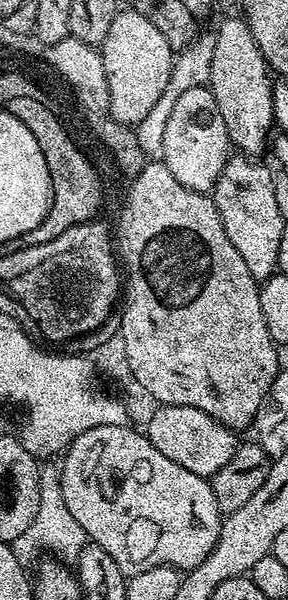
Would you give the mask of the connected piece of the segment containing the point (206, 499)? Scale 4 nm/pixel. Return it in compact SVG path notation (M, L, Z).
M126 424L120 426L96 426L92 430L84 430L84 434L80 434L70 443L70 447L66 449L61 457L61 460L63 459L62 464L60 463L64 504L68 506L72 518L76 518L76 522L80 522L87 541L104 546L104 550L108 550L108 554L112 554L116 566L120 566L120 570L126 573L127 577L135 576L144 570L152 570L156 566L164 566L165 564L179 570L189 570L200 566L200 562L204 562L204 558L208 558L208 554L212 554L212 546L216 546L216 538L220 534L224 519L224 513L216 502L216 494L212 490L209 479L205 476L192 474L192 470L184 470L184 466L172 462L172 458L164 458L164 454L160 454L160 450L145 434L139 429L137 432L136 429L130 427Z

